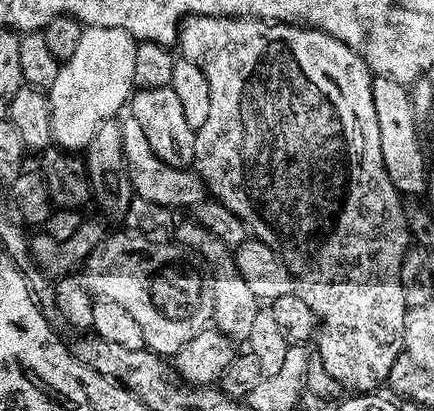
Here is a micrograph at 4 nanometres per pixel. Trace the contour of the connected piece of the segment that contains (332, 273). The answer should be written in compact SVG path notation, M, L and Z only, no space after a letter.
M185 17L178 30L178 49L184 52L181 53L183 60L198 63L198 67L202 67L202 75L206 75L206 83L210 86L210 111L206 114L206 123L202 123L202 127L196 130L195 172L204 182L207 192L244 221L255 240L266 243L275 253L280 254L281 261L292 273L295 292L306 299L306 305L316 316L318 336L314 341L314 349L325 364L326 371L341 384L344 391L359 395L379 390L379 385L383 386L387 382L390 367L394 367L394 359L398 359L398 355L404 352L409 307L406 291L402 289L402 261L410 246L410 234L405 206L400 206L401 194L397 193L394 183L390 183L390 175L386 175L386 163L382 159L378 119L374 116L372 70L353 49L346 47L346 43L334 39L334 35L309 29L307 25L262 21L258 17Z

